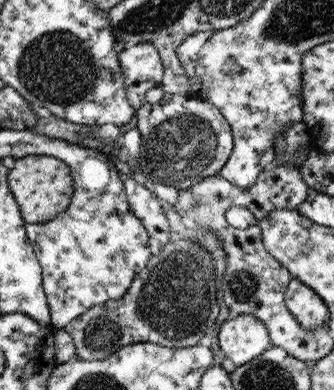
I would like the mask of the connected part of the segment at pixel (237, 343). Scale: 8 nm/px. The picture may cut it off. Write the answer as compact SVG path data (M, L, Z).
M250 314L226 319L218 332L222 356L239 367L264 354L272 344L264 323Z

